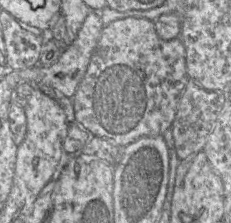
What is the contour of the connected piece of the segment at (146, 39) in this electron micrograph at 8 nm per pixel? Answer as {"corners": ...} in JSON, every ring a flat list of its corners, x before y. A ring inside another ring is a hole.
{"corners":[[127,17,103,27,87,71,70,104,70,117,92,136,98,136,125,147,142,137,163,135,171,128,178,103,189,77,185,48,181,39,160,39,155,22,142,17]]}

